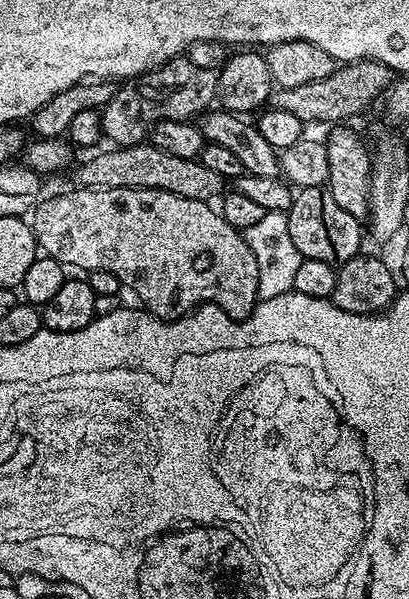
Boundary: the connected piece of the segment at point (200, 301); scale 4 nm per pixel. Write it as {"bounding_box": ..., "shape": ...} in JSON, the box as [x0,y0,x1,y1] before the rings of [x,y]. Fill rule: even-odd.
{"bounding_box":[30,187,258,321],"shape":[[[75,187],[69,193],[60,193],[57,197],[45,196],[37,204],[34,212],[30,217],[32,234],[36,236],[37,246],[47,256],[52,257],[55,261],[60,262],[65,267],[77,265],[83,271],[94,269],[105,269],[114,275],[118,275],[121,286],[133,289],[140,296],[139,304],[147,312],[166,321],[176,321],[179,317],[184,317],[193,312],[198,305],[217,305],[219,309],[224,309],[226,315],[243,319],[248,316],[249,312],[256,307],[258,300],[256,296],[256,264],[254,255],[248,251],[248,245],[244,242],[241,230],[232,229],[230,223],[224,221],[224,217],[207,201],[195,201],[179,197],[166,191],[157,189],[89,189],[87,187]]]}

